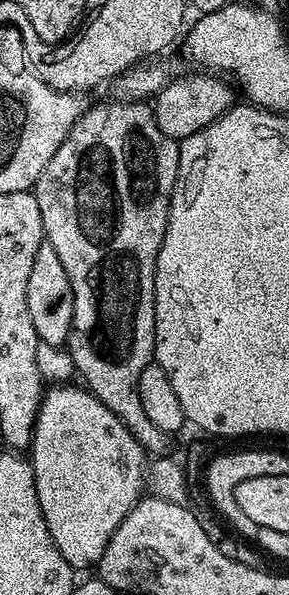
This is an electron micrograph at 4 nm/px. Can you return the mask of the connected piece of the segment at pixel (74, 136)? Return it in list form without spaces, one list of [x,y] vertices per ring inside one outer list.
[[[117,99],[118,101],[106,101],[103,105],[91,104],[83,113],[82,117],[68,131],[64,143],[60,143],[60,151],[48,159],[48,167],[38,177],[38,181],[32,190],[36,203],[40,203],[40,215],[42,216],[42,232],[45,240],[52,247],[56,247],[56,255],[60,255],[60,263],[64,263],[64,271],[68,271],[68,283],[72,283],[72,295],[74,296],[74,314],[72,315],[72,327],[68,342],[69,353],[74,360],[77,376],[83,377],[85,388],[112,411],[132,431],[132,435],[143,443],[149,441],[166,441],[168,434],[160,431],[148,415],[144,415],[144,407],[140,403],[140,391],[138,390],[138,376],[144,367],[148,367],[154,361],[154,272],[156,271],[156,259],[160,251],[160,243],[164,239],[164,231],[170,214],[170,196],[174,190],[174,184],[178,178],[178,147],[179,142],[173,137],[164,135],[160,131],[160,123],[156,123],[156,115],[153,108],[142,99]]]

